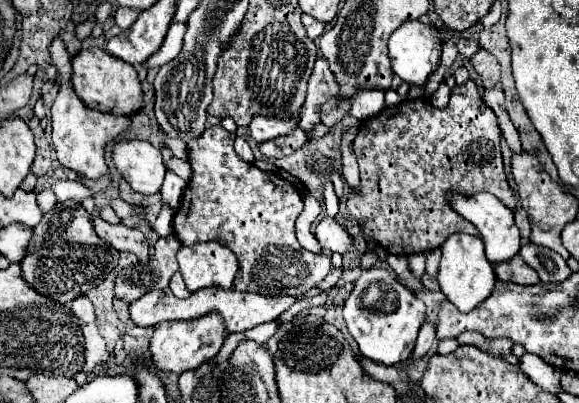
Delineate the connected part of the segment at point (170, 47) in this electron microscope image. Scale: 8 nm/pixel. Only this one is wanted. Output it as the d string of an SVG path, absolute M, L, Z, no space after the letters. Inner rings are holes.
M172 21L170 23L170 29L168 29L168 35L162 43L162 47L146 61L146 67L152 69L152 67L162 67L164 63L172 61L180 49L182 49L182 41L184 41L184 33L186 33L186 23L178 23L178 21Z

